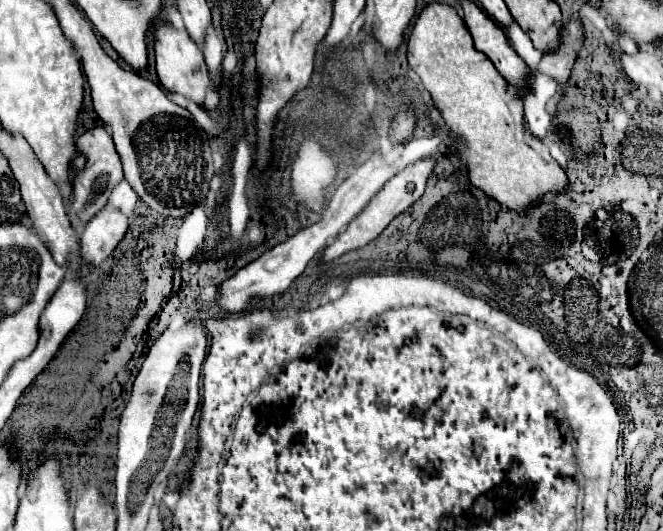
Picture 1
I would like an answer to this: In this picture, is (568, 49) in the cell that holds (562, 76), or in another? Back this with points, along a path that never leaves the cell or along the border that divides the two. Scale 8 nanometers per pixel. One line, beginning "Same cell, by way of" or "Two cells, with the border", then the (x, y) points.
Same cell, by way of (562, 61)

